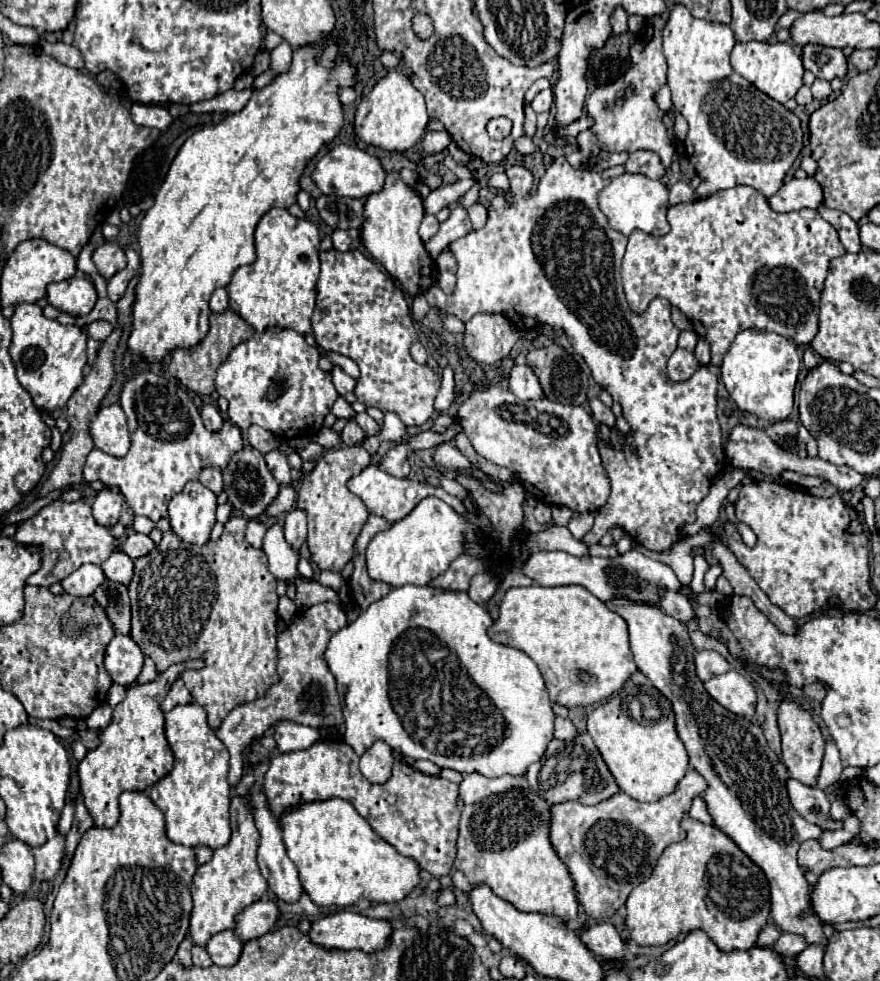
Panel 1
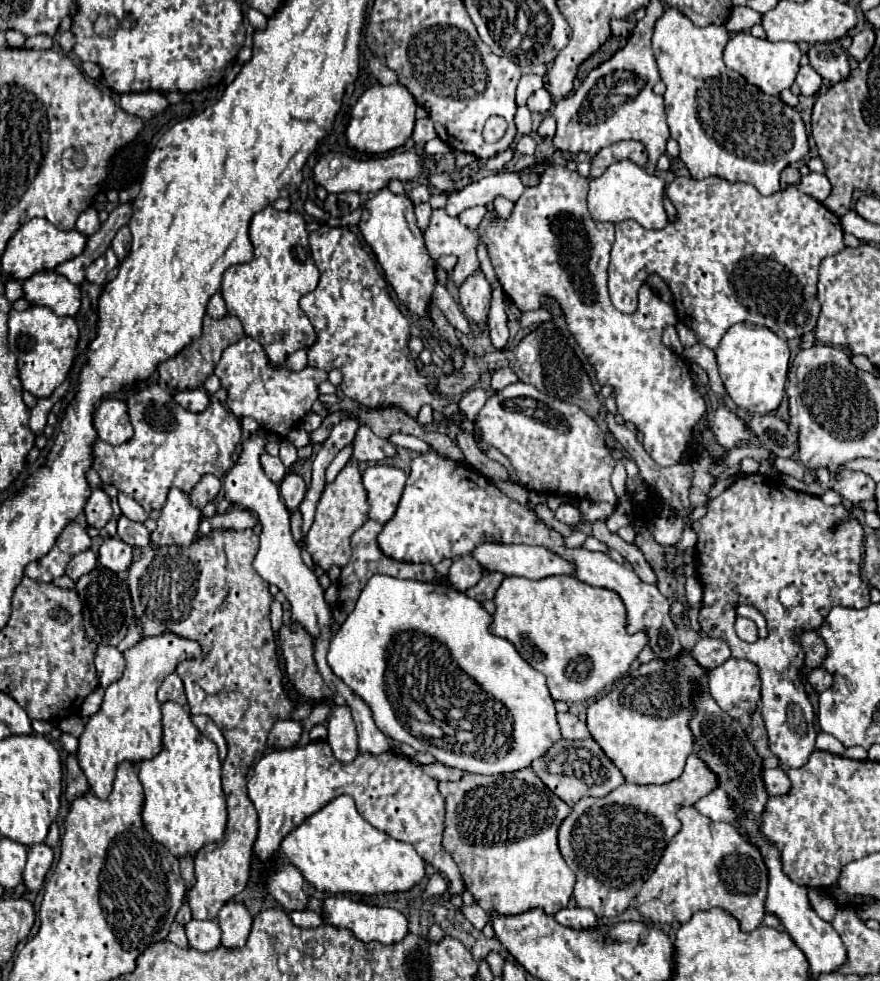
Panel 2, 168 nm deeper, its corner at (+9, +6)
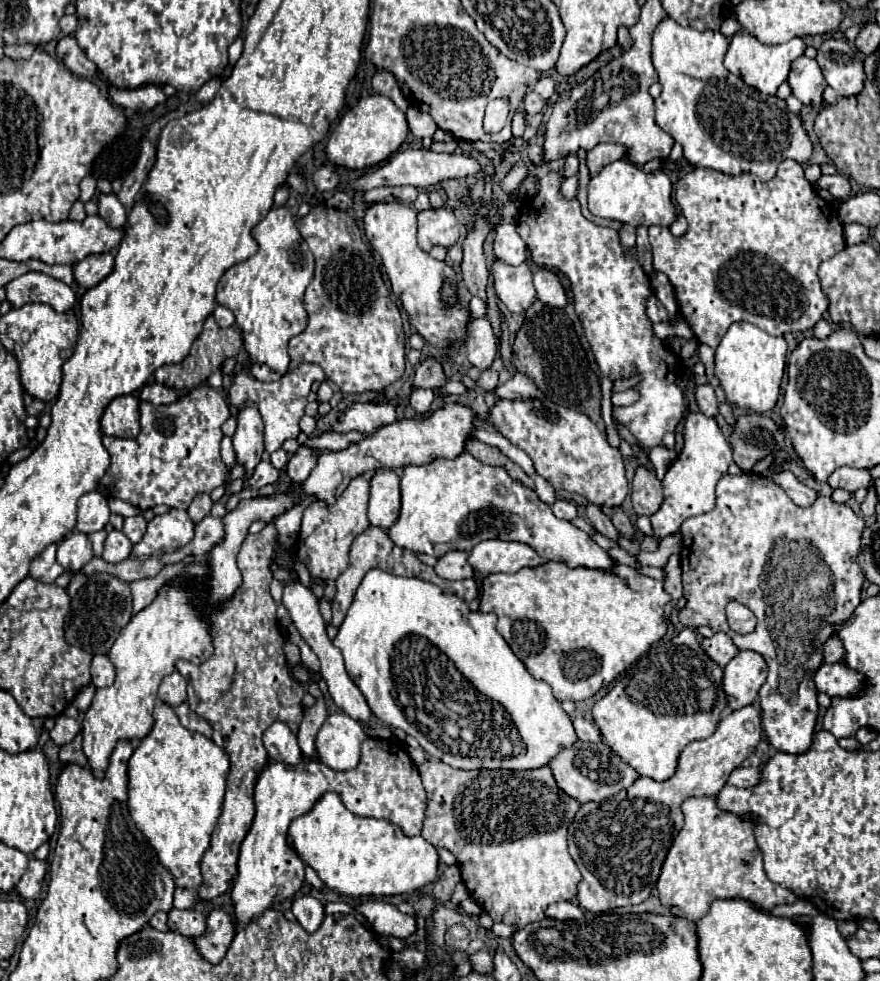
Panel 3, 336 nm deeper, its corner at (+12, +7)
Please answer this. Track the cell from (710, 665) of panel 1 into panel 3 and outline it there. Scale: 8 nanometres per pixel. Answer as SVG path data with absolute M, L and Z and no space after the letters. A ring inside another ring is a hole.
M715 633L711 639L703 639L701 647L719 667L725 667L737 655L737 647L725 633Z

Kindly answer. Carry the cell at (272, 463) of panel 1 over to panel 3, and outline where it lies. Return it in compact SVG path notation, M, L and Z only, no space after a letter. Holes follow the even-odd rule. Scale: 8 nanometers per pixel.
M261 461L257 467L255 467L255 473L253 477L249 479L249 487L251 489L259 489L259 487L265 487L265 485L271 485L279 479L279 471L267 463L267 461Z

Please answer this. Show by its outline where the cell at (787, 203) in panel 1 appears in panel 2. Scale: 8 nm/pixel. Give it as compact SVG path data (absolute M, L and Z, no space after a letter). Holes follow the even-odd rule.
M810 172L808 176L804 176L802 182L800 182L800 188L806 194L810 194L812 198L816 198L818 202L824 202L832 192L832 184L830 184L828 176L826 174L816 174L816 172Z

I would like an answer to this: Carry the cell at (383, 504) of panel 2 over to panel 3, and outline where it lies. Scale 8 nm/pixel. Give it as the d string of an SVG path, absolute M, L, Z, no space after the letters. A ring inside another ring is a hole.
M377 469L371 477L371 499L369 499L369 521L371 525L389 529L401 509L399 499L399 475L393 469Z

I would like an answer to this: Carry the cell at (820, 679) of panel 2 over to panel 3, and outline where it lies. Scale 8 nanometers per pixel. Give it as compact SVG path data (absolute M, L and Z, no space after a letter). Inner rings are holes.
M843 663L833 665L821 665L815 673L815 685L817 691L823 691L831 697L843 697L843 695L855 695L859 687L863 687L863 679L855 675L849 667L843 667Z

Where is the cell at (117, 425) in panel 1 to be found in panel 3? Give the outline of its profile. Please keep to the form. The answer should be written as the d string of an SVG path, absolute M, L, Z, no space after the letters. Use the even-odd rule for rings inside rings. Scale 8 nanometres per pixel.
M135 395L115 397L101 417L101 431L109 437L139 435L139 399Z

